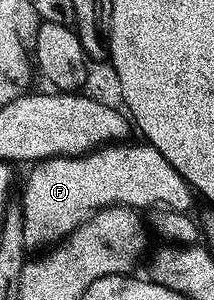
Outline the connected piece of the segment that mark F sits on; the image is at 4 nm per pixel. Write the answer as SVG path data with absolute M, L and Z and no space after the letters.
M112 144L81 158L55 158L38 162L29 174L29 183L25 186L25 203L20 203L23 214L24 239L29 252L45 252L70 238L80 226L91 221L101 210L109 210L112 206L126 206L128 210L138 212L173 211L189 214L193 209L195 191L161 153L148 144L129 146L130 144Z

